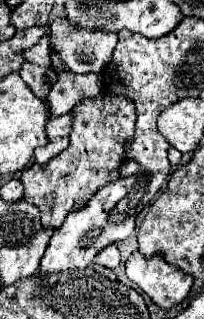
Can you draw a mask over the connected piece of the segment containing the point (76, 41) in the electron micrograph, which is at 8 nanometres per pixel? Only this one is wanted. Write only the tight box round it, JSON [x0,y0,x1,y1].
[49,17,117,75]

